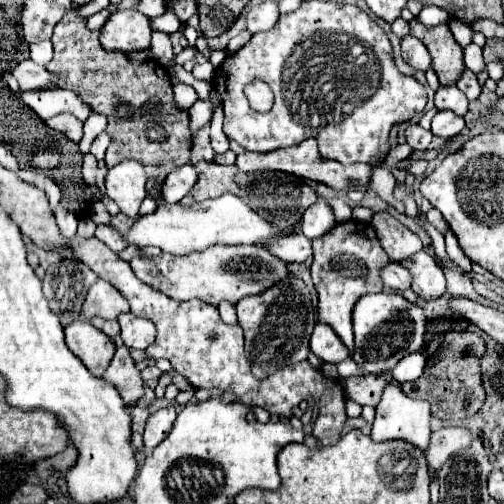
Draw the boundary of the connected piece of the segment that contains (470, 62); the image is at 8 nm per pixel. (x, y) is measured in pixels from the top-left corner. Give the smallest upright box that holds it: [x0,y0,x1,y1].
[465,43,485,73]

